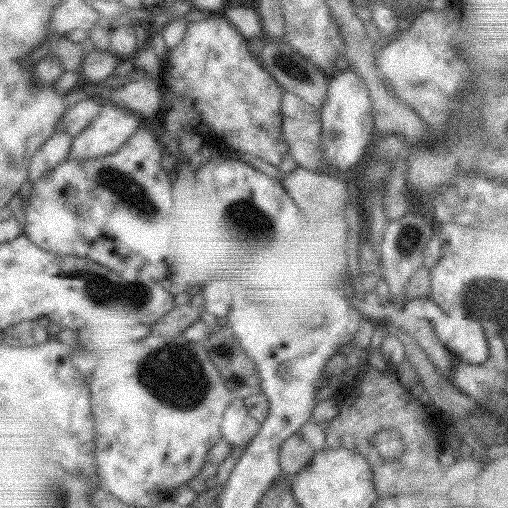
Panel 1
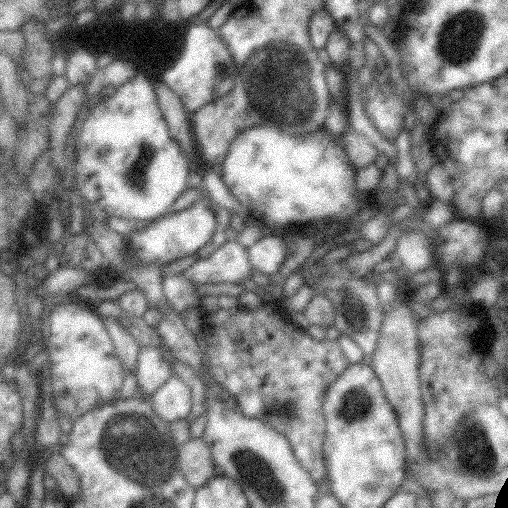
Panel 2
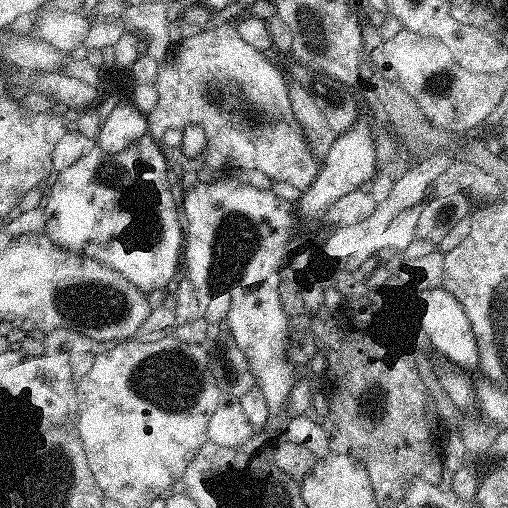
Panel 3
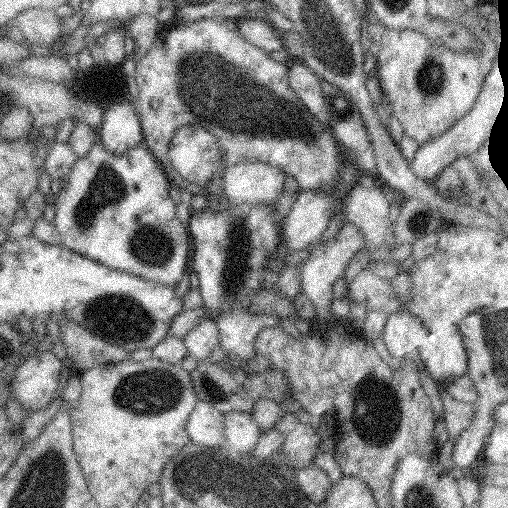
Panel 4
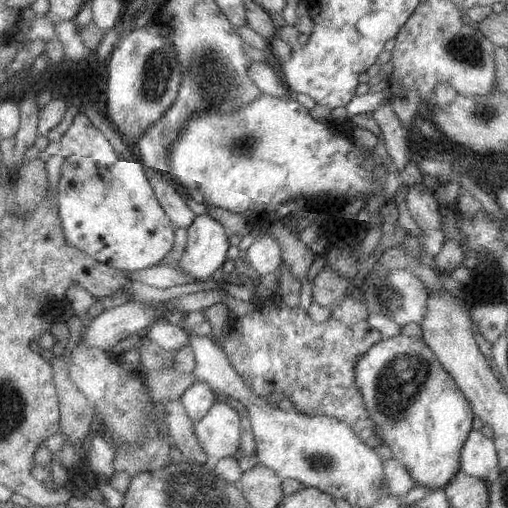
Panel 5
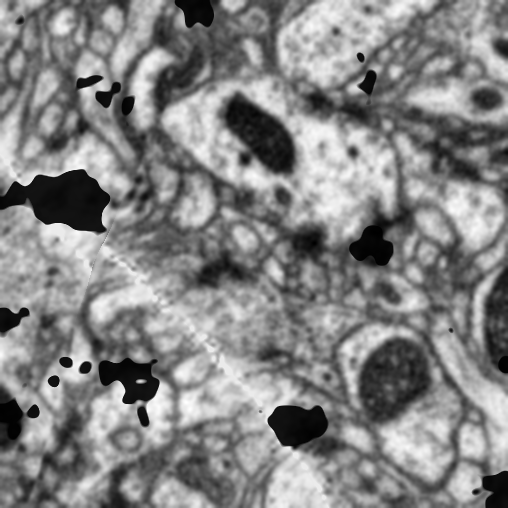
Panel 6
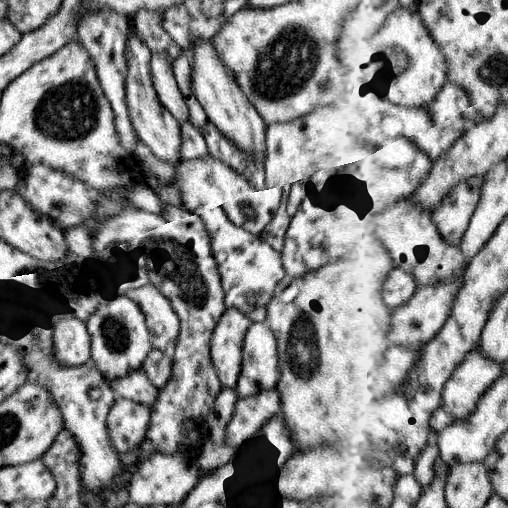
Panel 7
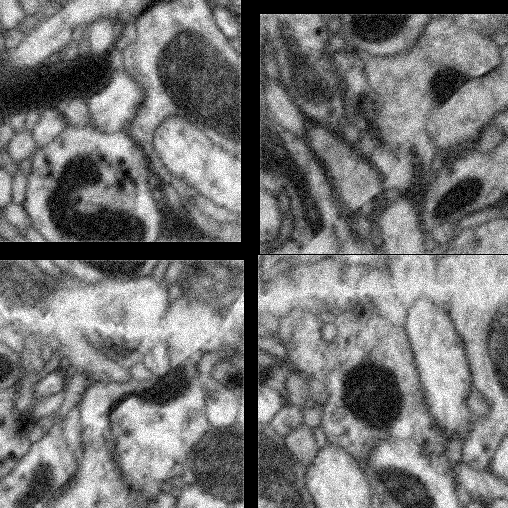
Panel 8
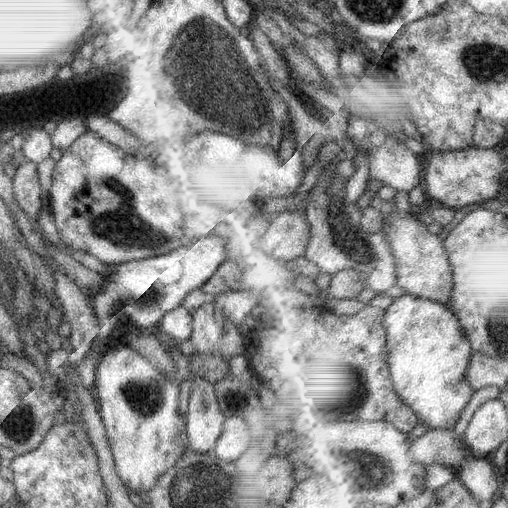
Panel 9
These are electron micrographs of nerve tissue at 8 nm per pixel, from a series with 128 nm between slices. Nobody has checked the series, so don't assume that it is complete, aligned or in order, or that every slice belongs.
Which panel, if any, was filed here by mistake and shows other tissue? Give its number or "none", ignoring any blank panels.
7

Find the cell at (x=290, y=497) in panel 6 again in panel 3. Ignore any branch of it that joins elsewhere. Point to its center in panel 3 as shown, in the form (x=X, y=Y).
(x=338, y=492)

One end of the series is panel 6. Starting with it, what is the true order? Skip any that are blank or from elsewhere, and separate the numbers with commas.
6, 5, 2, 9, 8, 4, 3, 1

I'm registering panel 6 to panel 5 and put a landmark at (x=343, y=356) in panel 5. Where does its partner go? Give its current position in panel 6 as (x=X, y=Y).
(x=341, y=333)

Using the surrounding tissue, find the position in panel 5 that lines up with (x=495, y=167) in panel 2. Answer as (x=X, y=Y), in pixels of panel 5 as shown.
(x=438, y=87)

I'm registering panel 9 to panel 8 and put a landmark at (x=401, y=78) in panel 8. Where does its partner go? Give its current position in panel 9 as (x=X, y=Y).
(x=424, y=46)

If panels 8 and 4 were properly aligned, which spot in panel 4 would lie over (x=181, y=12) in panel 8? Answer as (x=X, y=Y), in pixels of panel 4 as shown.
(x=188, y=22)

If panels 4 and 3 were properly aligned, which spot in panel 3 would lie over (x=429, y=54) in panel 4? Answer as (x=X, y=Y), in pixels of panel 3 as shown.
(x=445, y=61)

